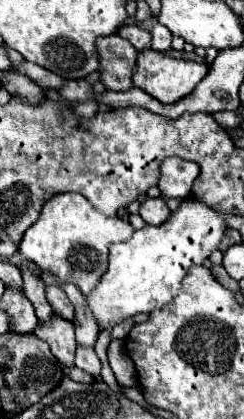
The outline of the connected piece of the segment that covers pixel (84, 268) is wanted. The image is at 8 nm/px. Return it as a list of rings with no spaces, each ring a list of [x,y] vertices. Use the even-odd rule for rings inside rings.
[[[59,193],[43,205],[39,219],[23,235],[19,251],[41,271],[49,271],[61,281],[71,281],[85,295],[89,295],[107,271],[109,245],[127,241],[133,231],[135,229],[131,227],[131,223],[119,217],[107,217],[105,213],[97,211],[83,195]]]

